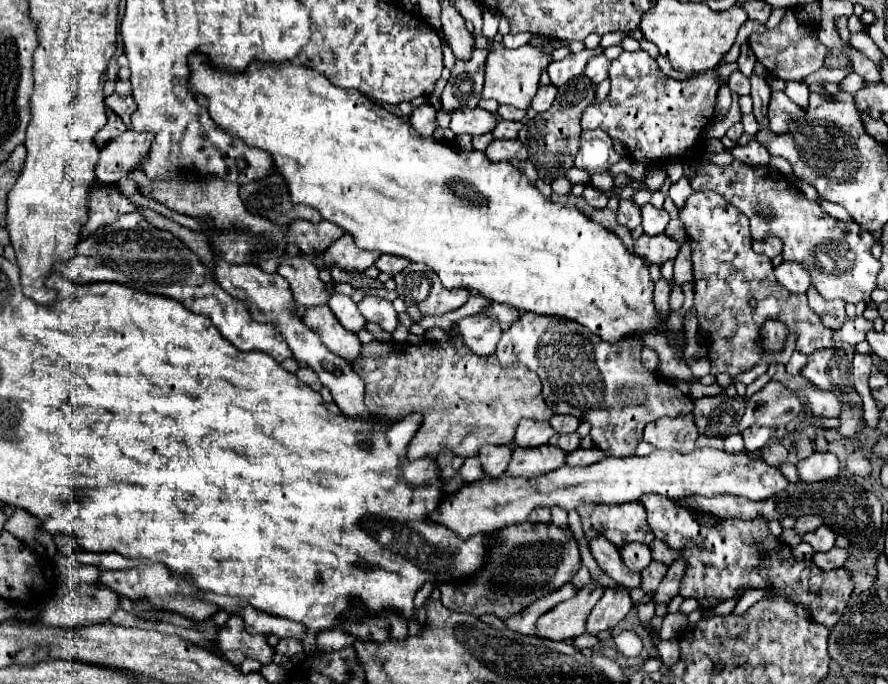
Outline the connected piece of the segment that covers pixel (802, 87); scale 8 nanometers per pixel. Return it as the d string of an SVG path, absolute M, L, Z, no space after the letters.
M786 82L786 90L784 92L796 106L800 106L802 110L808 108L810 90L808 90L808 86L804 82Z

